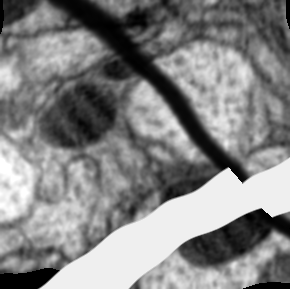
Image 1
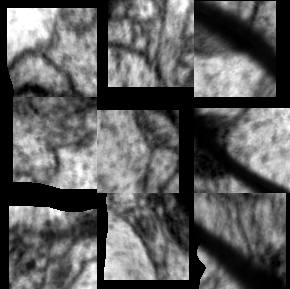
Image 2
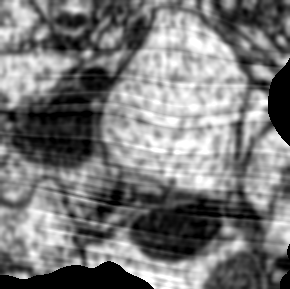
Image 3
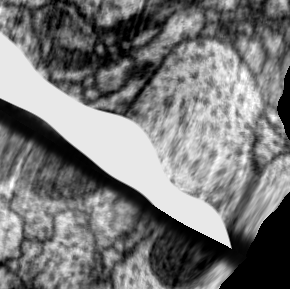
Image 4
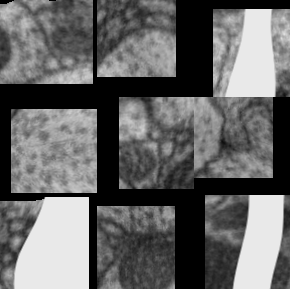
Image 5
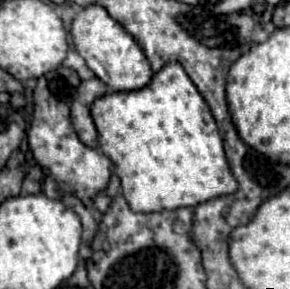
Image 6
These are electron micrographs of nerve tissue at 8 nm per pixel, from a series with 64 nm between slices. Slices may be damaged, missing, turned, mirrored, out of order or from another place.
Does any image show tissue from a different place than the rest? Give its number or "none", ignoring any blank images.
6

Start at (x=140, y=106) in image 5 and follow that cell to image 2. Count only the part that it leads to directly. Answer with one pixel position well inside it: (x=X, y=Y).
(x=125, y=200)

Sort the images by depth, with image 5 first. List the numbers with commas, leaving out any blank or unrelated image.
5, 1, 4, 3, 2

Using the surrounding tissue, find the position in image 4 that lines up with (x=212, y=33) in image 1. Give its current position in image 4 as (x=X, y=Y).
(x=230, y=38)

